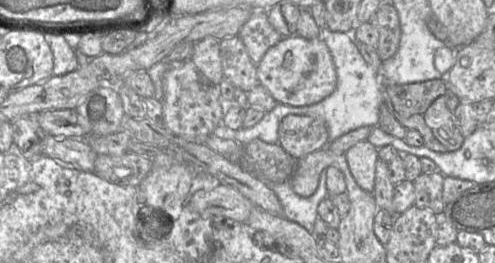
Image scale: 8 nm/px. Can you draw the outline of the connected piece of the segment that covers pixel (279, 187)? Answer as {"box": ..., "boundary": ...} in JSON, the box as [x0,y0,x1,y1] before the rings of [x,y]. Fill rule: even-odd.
{"box":[266,170,328,234],"boundary":[[[325,170],[321,172],[317,190],[307,198],[297,195],[293,191],[290,182],[266,184],[278,197],[283,209],[282,216],[299,224],[313,234],[314,223],[318,217],[317,207],[328,196]]]}

